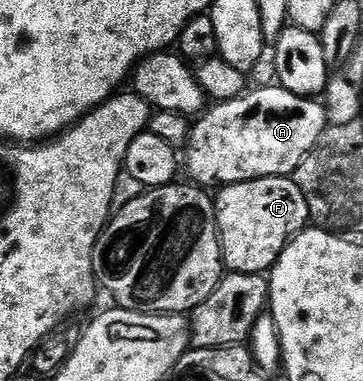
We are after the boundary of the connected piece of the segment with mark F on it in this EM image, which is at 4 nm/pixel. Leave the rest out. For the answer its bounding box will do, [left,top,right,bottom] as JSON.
[214,175,311,275]

